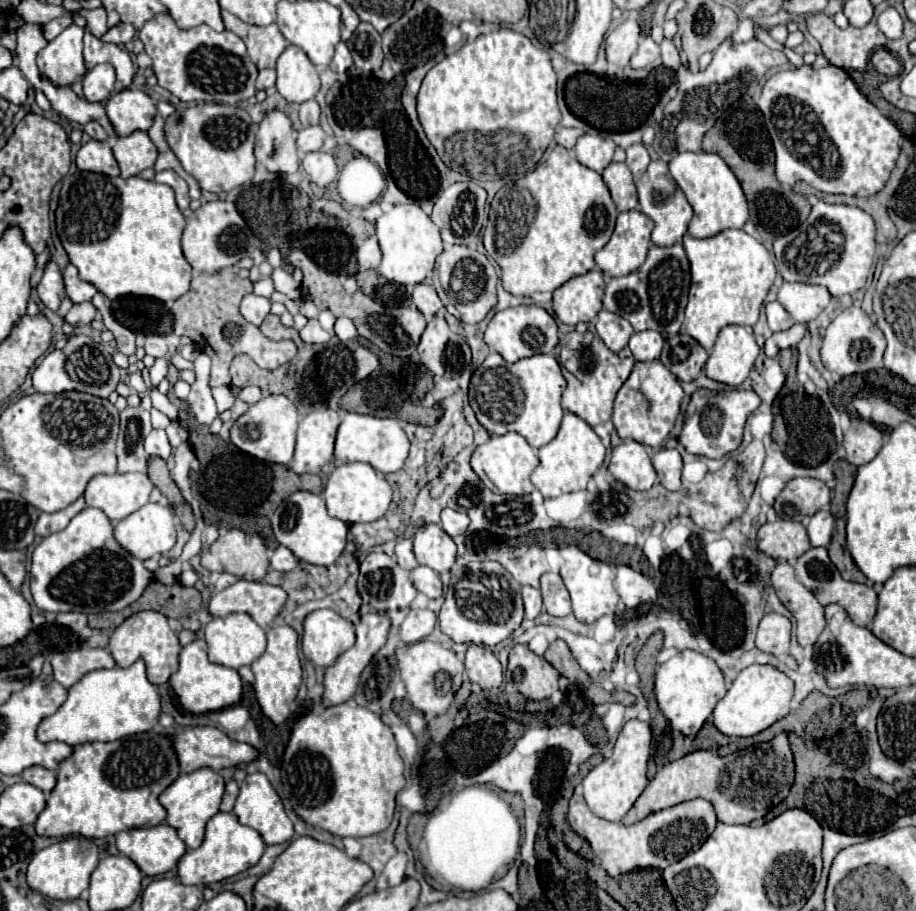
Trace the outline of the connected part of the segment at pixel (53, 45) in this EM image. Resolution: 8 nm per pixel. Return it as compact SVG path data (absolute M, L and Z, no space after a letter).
M75 23L61 31L37 57L39 71L55 85L67 87L85 75L83 65L83 29Z

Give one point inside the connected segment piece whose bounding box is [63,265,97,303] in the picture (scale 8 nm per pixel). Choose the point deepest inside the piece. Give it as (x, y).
(78, 291)

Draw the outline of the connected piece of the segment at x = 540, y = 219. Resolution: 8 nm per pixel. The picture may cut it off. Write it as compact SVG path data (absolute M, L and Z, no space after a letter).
M557 145L551 155L527 173L523 179L515 181L503 195L501 189L491 201L489 221L483 235L483 245L487 255L501 267L501 285L507 293L517 297L529 297L535 291L555 291L571 277L583 275L595 267L593 255L609 241L617 219L615 203L607 195L607 185L601 175L581 165L573 151Z

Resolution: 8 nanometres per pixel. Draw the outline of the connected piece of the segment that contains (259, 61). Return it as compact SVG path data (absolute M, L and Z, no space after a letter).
M221 11L225 29L233 31L235 35L239 35L245 45L247 45L247 53L251 57L251 61L259 67L259 69L273 69L277 57L287 49L287 39L283 39L283 35L279 35L277 25L267 25L267 27L259 27L259 25L249 25L243 23L239 17L231 15L229 11Z

